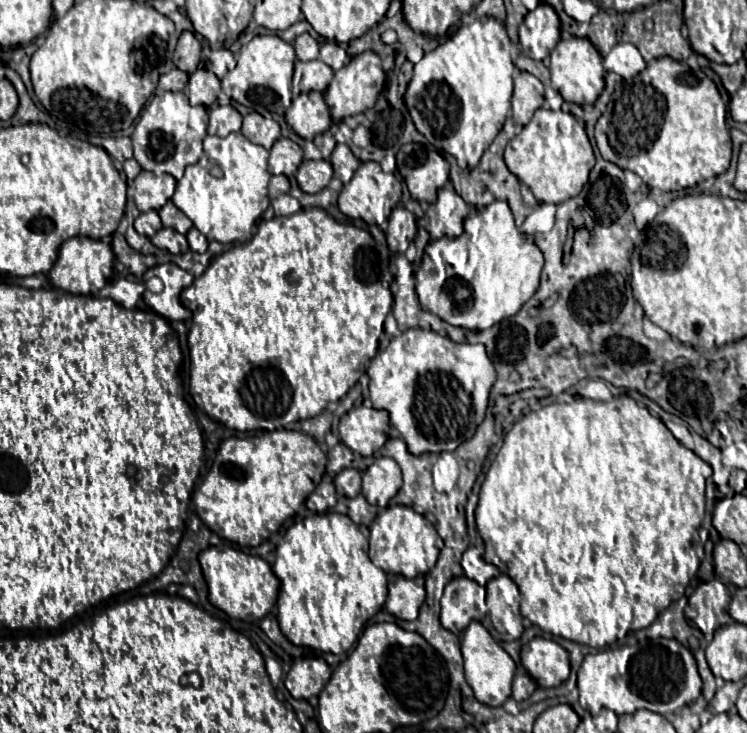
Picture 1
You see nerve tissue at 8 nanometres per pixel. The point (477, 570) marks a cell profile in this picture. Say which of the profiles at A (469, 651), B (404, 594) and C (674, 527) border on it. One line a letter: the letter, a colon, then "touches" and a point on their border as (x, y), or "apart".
A: apart
B: apart
C: touches (493, 577)

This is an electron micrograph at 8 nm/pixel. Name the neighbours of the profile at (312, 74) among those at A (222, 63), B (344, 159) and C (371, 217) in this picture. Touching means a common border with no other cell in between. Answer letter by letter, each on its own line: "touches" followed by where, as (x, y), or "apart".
A: apart
B: apart
C: apart

